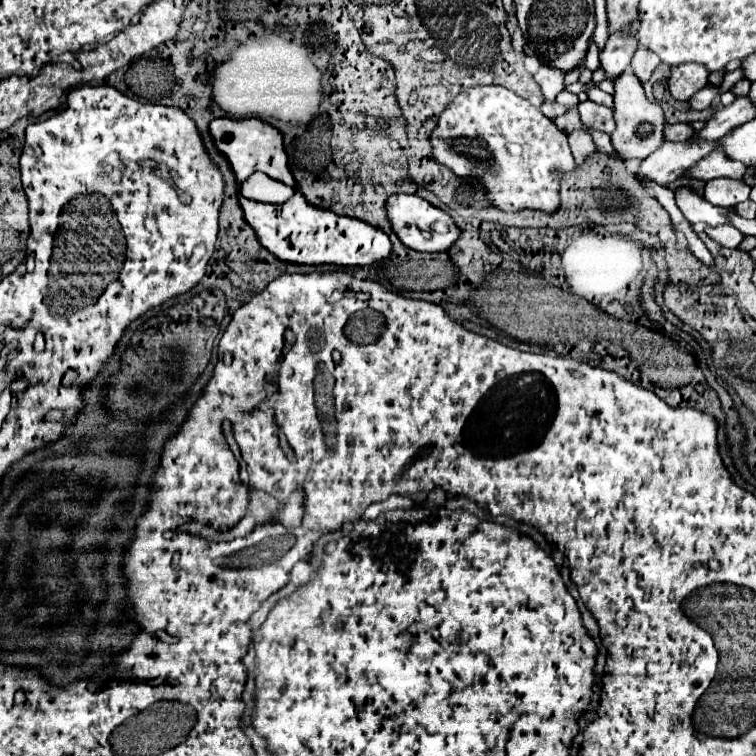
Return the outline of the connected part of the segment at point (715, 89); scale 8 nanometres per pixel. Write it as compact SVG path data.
M707 85L701 91L697 91L697 95L693 95L693 99L689 99L691 109L707 109L715 97L721 95L721 87L719 85Z

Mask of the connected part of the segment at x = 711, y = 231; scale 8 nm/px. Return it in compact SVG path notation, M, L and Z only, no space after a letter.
M731 225L705 227L705 231L707 231L707 235L709 235L711 239L715 239L715 241L717 241L719 245L723 245L723 247L739 247L739 245L743 243L743 239L745 239L745 235L743 235L739 229L731 227Z

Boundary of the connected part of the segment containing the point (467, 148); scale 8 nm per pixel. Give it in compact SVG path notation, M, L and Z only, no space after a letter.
M499 85L467 89L453 99L453 103L439 115L433 131L433 155L457 177L477 179L487 189L489 201L505 211L531 207L553 213L559 207L561 173L573 169L575 165L567 133L559 131L555 123L539 111L539 107Z

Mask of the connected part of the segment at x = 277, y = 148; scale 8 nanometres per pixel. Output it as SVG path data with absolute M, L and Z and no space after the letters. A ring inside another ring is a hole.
M219 117L213 119L209 125L209 131L213 135L215 147L227 155L235 177L239 181L245 181L249 175L253 175L255 171L263 171L267 173L271 179L277 179L285 185L295 185L291 167L289 167L289 157L285 153L283 147L283 135L279 133L279 129L275 129L273 125L269 125L263 119L231 119L231 117Z

